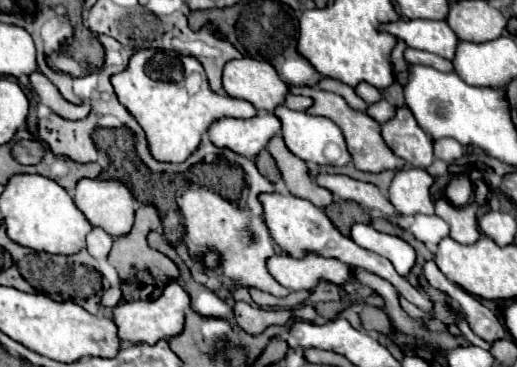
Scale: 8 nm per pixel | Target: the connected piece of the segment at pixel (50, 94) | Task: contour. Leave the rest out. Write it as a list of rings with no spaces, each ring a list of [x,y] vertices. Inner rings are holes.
[[[32,72],[32,74],[30,74],[30,84],[32,84],[32,88],[36,90],[40,102],[42,102],[44,106],[48,106],[54,114],[58,114],[58,116],[62,116],[62,118],[66,118],[66,120],[82,120],[82,118],[86,118],[86,116],[90,114],[90,106],[74,106],[74,104],[66,102],[66,100],[58,94],[56,86],[54,86],[44,74]]]

